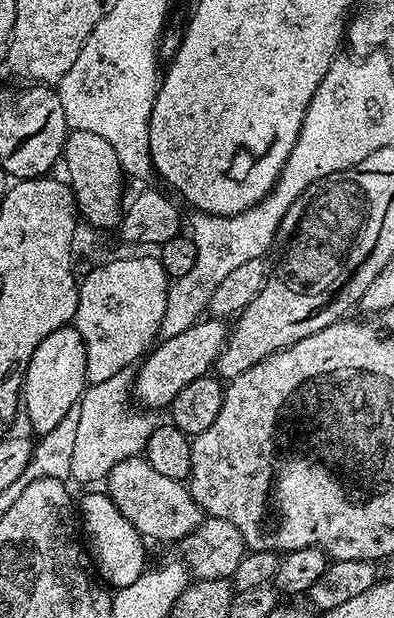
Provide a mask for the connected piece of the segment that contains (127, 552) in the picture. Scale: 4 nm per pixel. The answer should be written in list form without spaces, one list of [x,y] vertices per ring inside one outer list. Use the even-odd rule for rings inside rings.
[[[105,491],[88,493],[79,504],[77,501],[76,512],[80,517],[80,532],[84,537],[89,559],[90,556],[94,559],[93,571],[98,571],[103,576],[101,579],[111,589],[132,586],[132,582],[136,582],[136,578],[140,578],[148,567],[144,537],[135,530],[132,522],[128,522],[128,518],[124,518],[124,514],[120,514],[116,502],[112,502],[112,498],[106,495]]]

